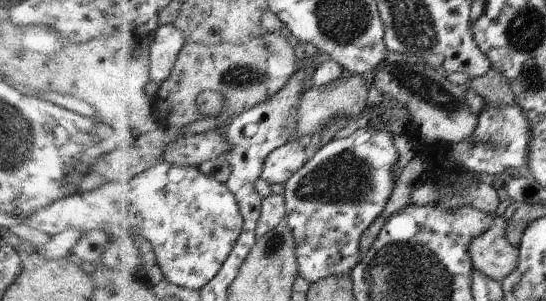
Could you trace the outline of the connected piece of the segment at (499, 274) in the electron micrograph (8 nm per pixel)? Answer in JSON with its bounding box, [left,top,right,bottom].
[470,217,519,283]

